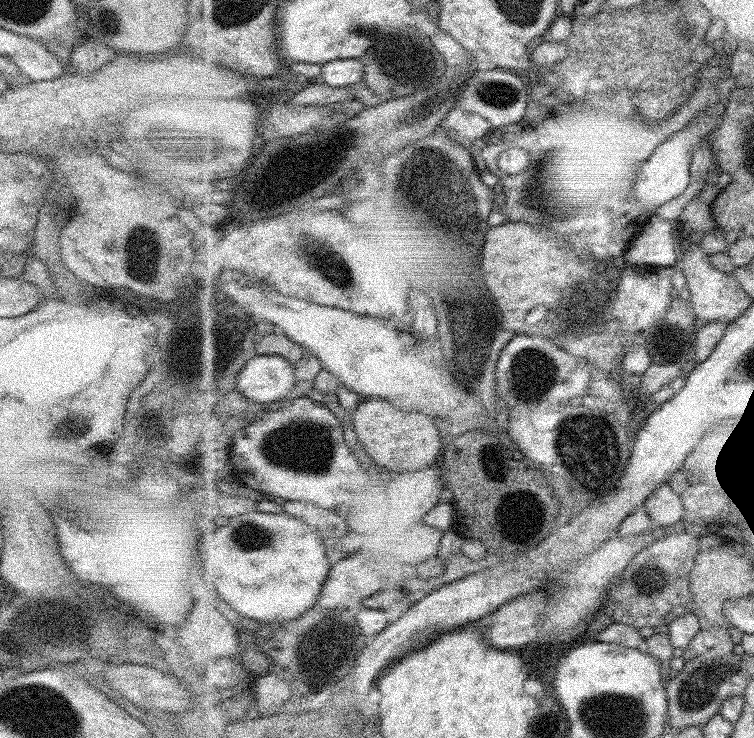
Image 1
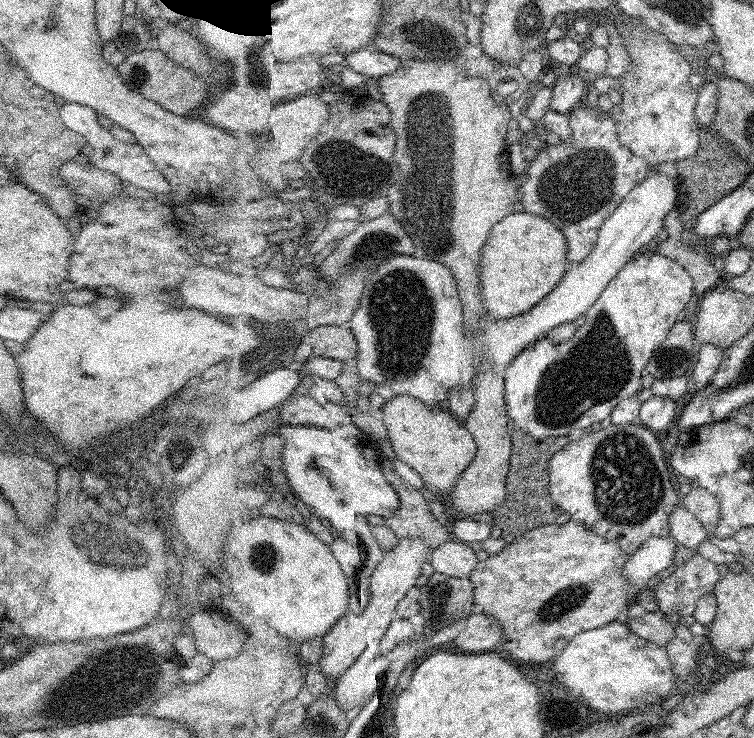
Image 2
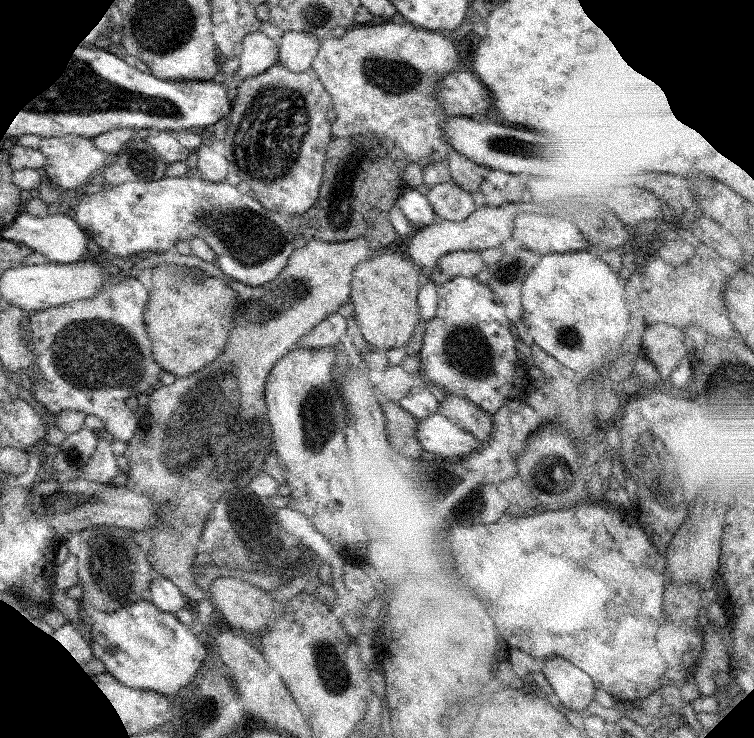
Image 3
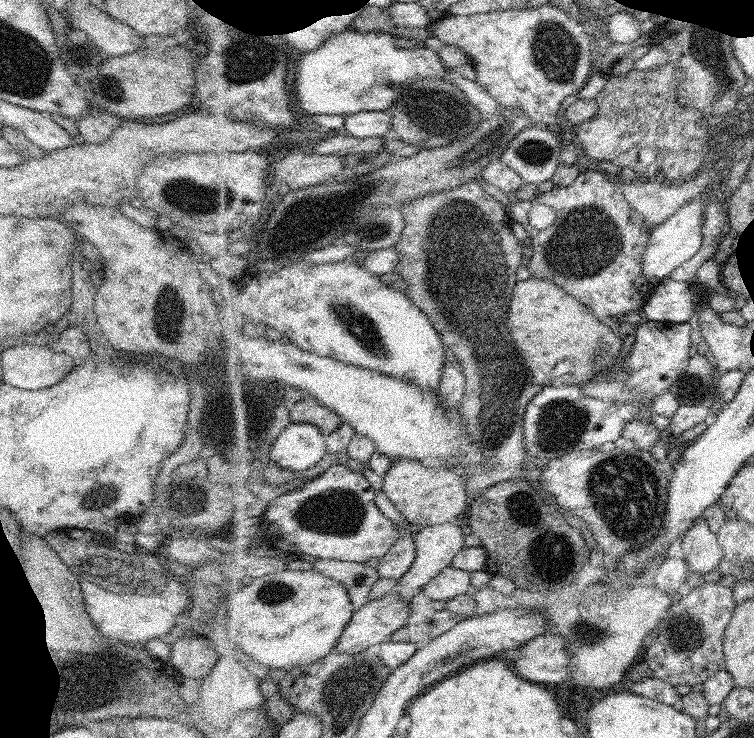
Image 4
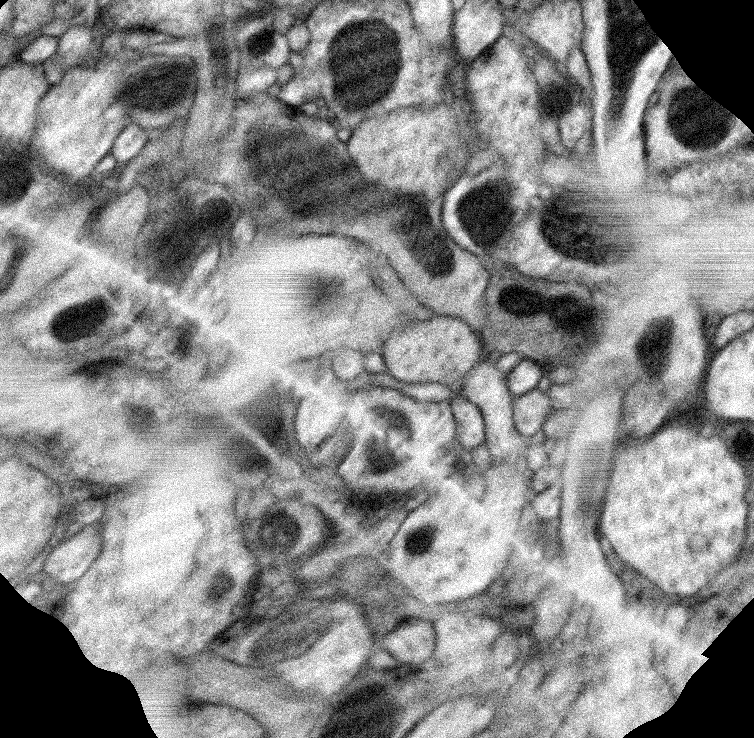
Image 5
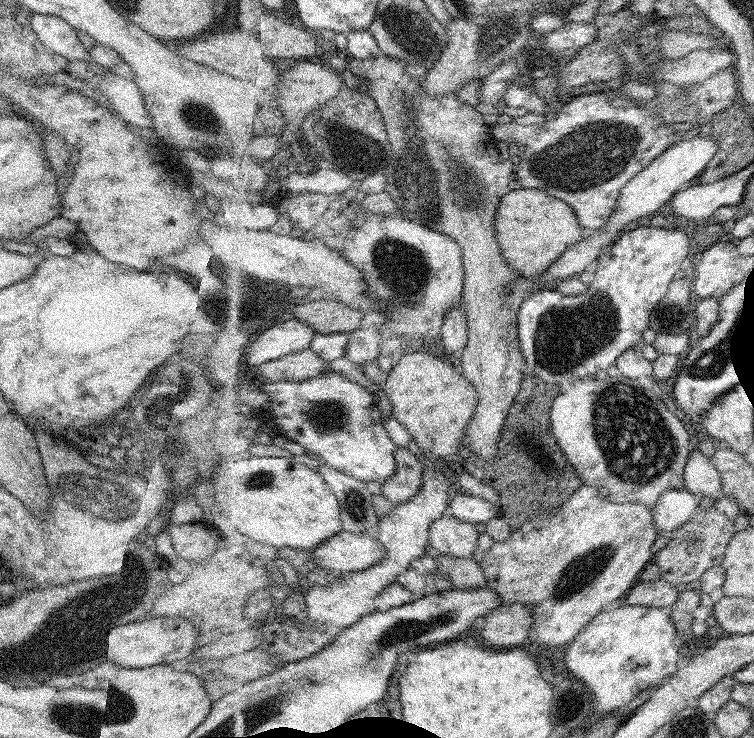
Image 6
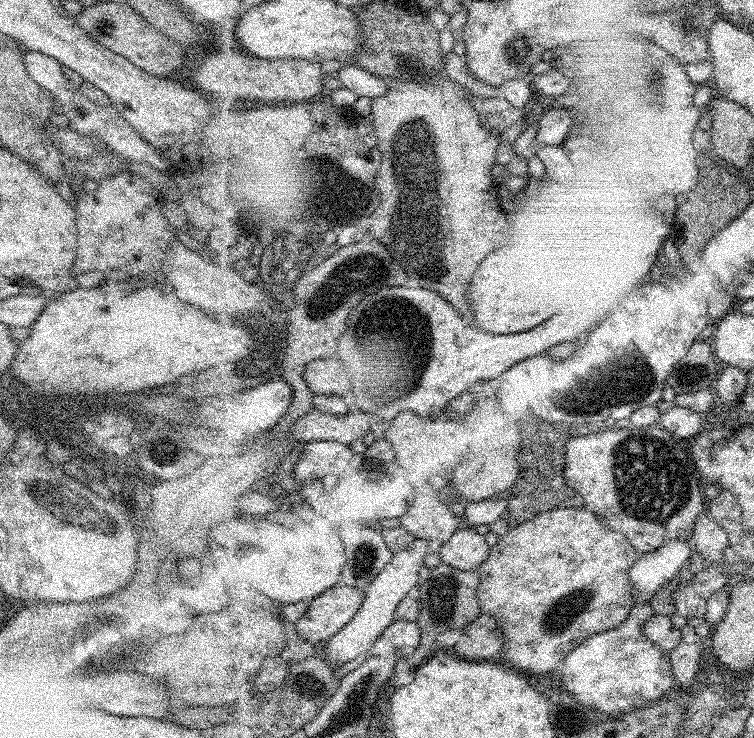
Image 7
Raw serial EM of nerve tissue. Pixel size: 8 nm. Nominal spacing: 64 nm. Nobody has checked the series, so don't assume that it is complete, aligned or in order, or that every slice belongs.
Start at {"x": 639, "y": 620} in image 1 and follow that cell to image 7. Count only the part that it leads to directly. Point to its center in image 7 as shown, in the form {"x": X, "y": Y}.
{"x": 693, "y": 599}

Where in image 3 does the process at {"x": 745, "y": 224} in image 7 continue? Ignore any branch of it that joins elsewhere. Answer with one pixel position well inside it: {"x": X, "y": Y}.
{"x": 57, "y": 235}

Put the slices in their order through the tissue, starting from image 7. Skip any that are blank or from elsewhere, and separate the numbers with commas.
7, 2, 6, 3, 5, 4, 1

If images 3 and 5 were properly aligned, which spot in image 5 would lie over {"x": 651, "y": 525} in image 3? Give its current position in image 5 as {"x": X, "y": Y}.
{"x": 233, "y": 634}

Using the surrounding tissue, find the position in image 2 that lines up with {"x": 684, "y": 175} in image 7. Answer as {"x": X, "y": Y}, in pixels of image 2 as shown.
{"x": 685, "y": 148}

